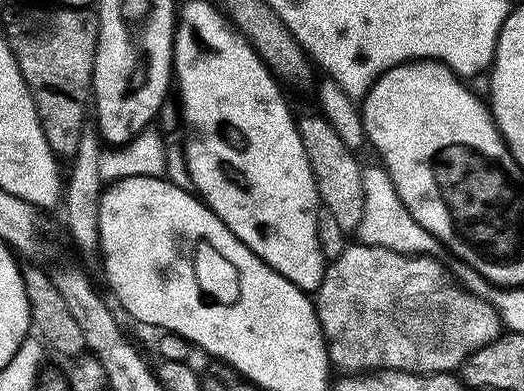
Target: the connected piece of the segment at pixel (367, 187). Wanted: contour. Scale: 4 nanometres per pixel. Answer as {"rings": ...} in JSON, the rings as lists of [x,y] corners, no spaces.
{"rings":[[[381,165],[367,166],[362,176],[364,177],[364,221],[360,221],[358,226],[357,242],[364,247],[392,249],[401,255],[433,256],[434,250],[439,250],[440,247],[438,240],[432,238],[428,229],[424,229],[424,225],[415,221],[412,213],[408,213],[386,168]]]}

